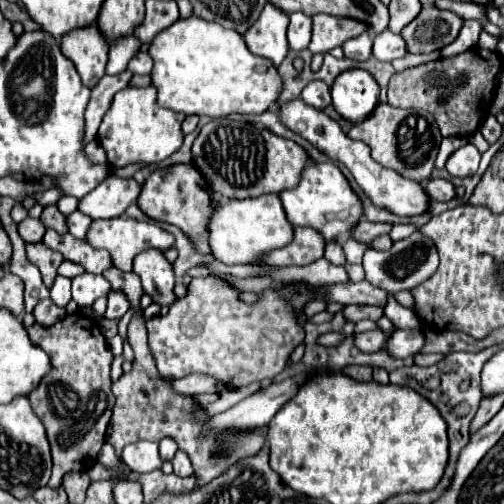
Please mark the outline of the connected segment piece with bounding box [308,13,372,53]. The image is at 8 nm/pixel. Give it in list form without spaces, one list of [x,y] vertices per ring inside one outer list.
[[[314,15],[312,17],[312,53],[328,53],[334,47],[340,47],[344,41],[358,37],[360,33],[372,33],[368,23],[356,23],[356,19],[336,19],[332,15]]]

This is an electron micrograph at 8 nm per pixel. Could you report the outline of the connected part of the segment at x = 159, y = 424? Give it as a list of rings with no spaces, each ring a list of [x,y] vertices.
[[[132,317],[130,325],[128,325],[128,337],[130,337],[130,345],[134,349],[134,363],[132,363],[130,373],[124,373],[116,383],[112,383],[112,391],[116,395],[116,405],[112,409],[112,419],[110,419],[110,427],[108,427],[108,443],[112,443],[112,447],[116,449],[116,455],[118,455],[126,474],[130,474],[131,471],[121,458],[122,449],[128,443],[136,443],[136,441],[160,441],[162,437],[176,439],[178,447],[182,451],[186,451],[188,457],[192,459],[194,471],[198,475],[198,485],[208,483],[210,479],[218,477],[238,459],[256,455],[260,451],[260,447],[266,441],[266,437],[264,437],[266,427],[248,431],[248,433],[244,433],[244,431],[242,433],[214,433],[208,437],[200,437],[198,433],[200,433],[202,423],[190,425],[190,397],[176,395],[170,389],[170,383],[166,383],[164,379],[158,377],[158,371],[154,367],[154,361],[152,361],[152,355],[148,349],[144,319]]]

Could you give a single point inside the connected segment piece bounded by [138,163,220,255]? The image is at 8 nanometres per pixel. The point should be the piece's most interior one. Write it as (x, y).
(172, 194)

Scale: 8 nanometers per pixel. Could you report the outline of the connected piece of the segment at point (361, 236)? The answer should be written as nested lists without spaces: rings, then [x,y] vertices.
[[[362,219],[356,229],[352,231],[352,237],[356,237],[358,241],[362,243],[372,243],[378,235],[384,235],[392,229],[392,223],[372,223],[372,221],[366,221]]]

